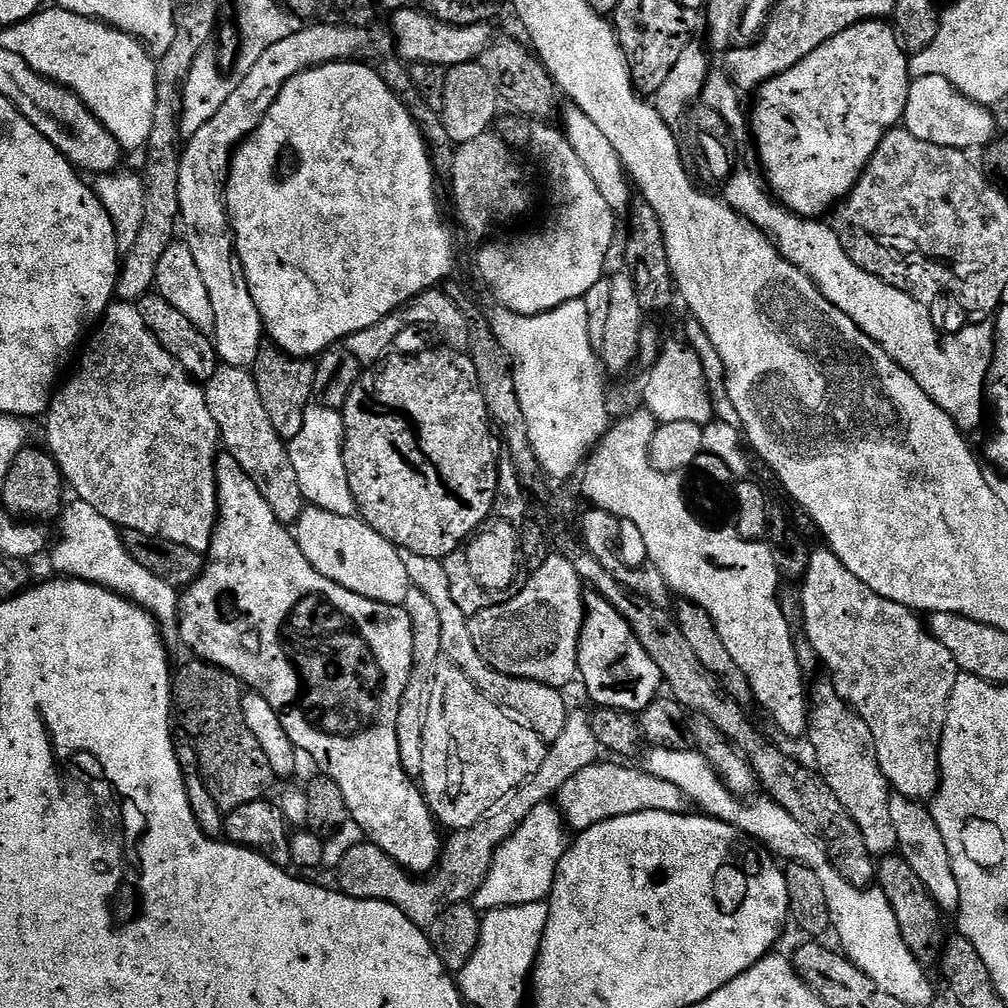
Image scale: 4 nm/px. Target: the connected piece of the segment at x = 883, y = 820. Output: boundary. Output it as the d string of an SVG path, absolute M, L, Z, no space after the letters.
M823 678L810 688L810 723L806 733L816 751L816 764L821 776L834 790L838 802L846 806L850 818L858 822L866 850L877 858L891 856L897 851L898 834L894 834L894 821L890 819L890 798L893 793L882 774L880 759L874 746L870 726L836 692L831 679Z

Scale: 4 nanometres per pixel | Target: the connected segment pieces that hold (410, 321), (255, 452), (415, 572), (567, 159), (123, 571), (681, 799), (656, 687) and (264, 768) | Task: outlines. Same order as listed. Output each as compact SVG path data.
M434 287L408 301L399 311L389 316L387 320L374 322L374 326L366 326L366 330L358 330L354 334L350 334L346 345L350 354L358 360L361 366L371 366L384 359L389 351L388 343L396 336L396 328L424 327L433 328L448 343L445 345L451 351L467 353L470 346L470 326L468 322L466 314L462 314L460 307L448 297L447 291Z
M229 364L217 367L214 378L206 381L204 397L210 406L210 414L214 414L214 422L218 422L218 430L223 447L250 474L250 482L258 486L258 494L266 498L270 510L274 510L274 518L285 526L295 525L306 507L302 494L302 486L298 486L298 474L294 474L294 466L290 466L290 454L284 439L274 430L270 418L266 414L266 406L262 406L262 394L258 394L258 386L254 382L251 371L246 368L235 368Z
M401 551L400 557L402 566L406 566L406 574L412 587L422 590L422 594L426 594L426 598L430 598L431 604L438 610L438 618L442 622L442 653L447 660L454 662L454 666L458 666L458 670L462 670L462 674L466 674L466 678L474 682L476 689L486 698L490 698L490 702L494 702L494 706L498 706L510 718L520 720L522 726L534 730L534 734L538 734L545 742L556 740L558 734L562 734L562 726L566 726L566 718L570 711L570 705L564 701L565 693L542 682L514 678L491 668L482 658L482 654L474 650L474 638L470 638L468 629L469 616L462 614L462 610L458 610L458 605L454 603L444 561L406 551Z
M517 116L499 121L499 135L513 149L529 148L544 163L548 180L556 191L556 213L541 232L485 243L476 256L476 264L493 298L506 304L509 313L537 316L583 298L594 282L605 279L604 263L616 236L618 217L606 206L598 186L586 174L586 166L578 162L578 154L574 154L563 131L559 127L551 128L551 123L543 120Z
M79 498L63 505L62 521L64 526L60 532L60 542L51 549L53 573L64 578L74 580L85 580L91 584L97 584L103 588L108 588L111 592L116 592L128 600L133 600L137 606L147 610L152 619L156 621L160 634L164 638L164 646L169 650L179 649L180 643L180 598L181 593L167 582L162 582L162 578L157 578L155 574L150 574L150 570L144 569L134 558L130 556L130 550L126 550L121 529L116 527L110 518L102 518L94 506L90 506L86 501Z
M597 762L586 766L578 775L572 776L566 786L556 793L554 800L560 809L560 815L573 833L579 834L590 826L600 824L603 820L618 818L635 812L683 812L690 808L688 797L684 796L670 782L654 778L649 772L636 768L623 768L623 763L604 764Z
M594 590L585 595L584 610L576 663L579 679L584 679L584 688L593 705L633 714L643 712L662 692L660 671L658 666L654 666L654 658L642 650L642 642L638 642L626 618L622 618L622 614L618 614L618 610L614 610L614 606L610 606L610 602Z
M199 658L189 659L189 664L184 664L174 672L172 682L172 702L178 724L182 727L183 735L192 740L192 747L196 749L196 757L200 763L200 773L218 806L224 813L234 811L238 806L246 806L246 802L265 799L274 783L274 775L270 768L270 761L266 758L265 751L258 744L258 739L250 732L243 718L242 710L242 685L235 676L218 666L208 664Z

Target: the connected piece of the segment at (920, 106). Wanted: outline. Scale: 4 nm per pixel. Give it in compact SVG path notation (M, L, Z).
M930 74L909 83L902 127L914 138L922 138L922 142L934 142L934 146L984 150L998 135L996 120L988 112L991 111L985 105L963 96L946 78Z

